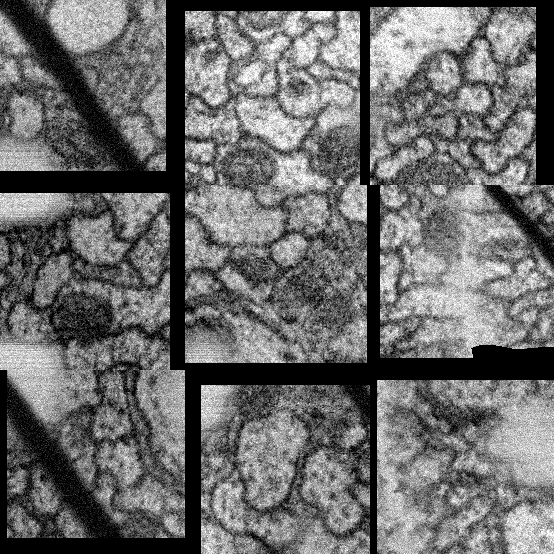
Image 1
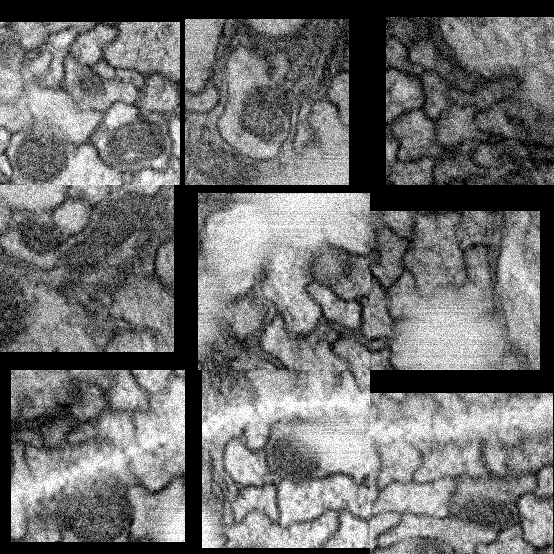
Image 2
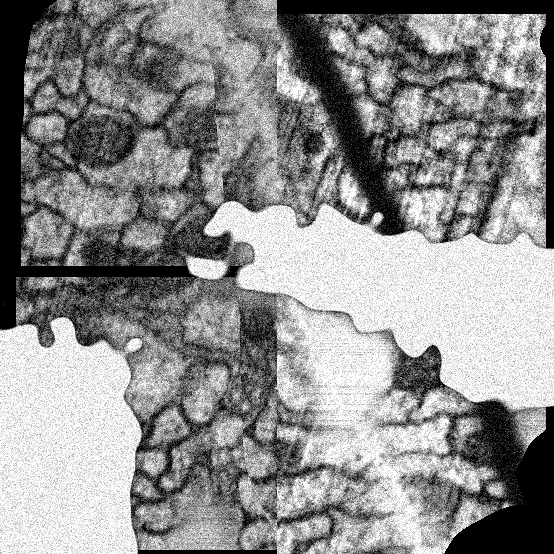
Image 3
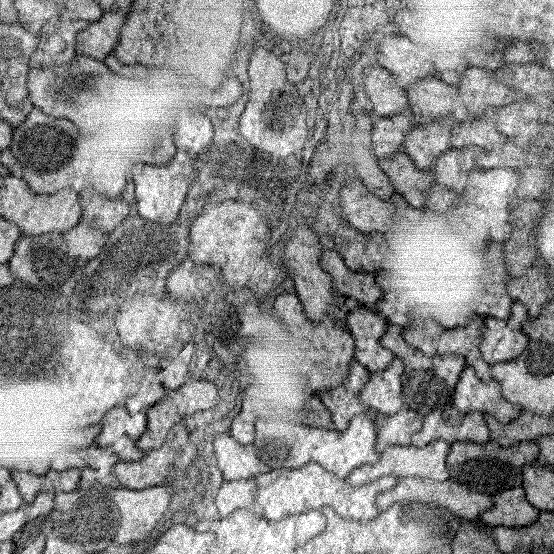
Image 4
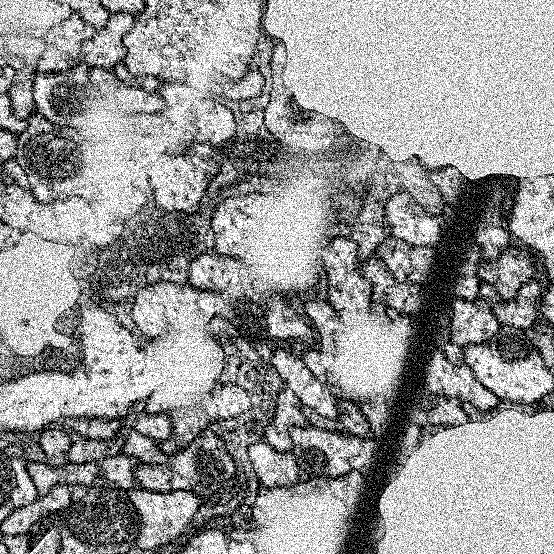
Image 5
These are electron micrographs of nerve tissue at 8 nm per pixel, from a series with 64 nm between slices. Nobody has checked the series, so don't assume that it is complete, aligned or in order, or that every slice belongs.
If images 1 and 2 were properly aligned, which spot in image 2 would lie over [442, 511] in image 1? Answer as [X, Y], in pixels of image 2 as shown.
[467, 167]

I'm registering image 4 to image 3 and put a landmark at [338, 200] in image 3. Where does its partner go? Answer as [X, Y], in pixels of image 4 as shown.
[340, 213]

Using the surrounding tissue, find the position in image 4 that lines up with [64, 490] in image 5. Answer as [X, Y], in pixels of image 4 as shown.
[45, 498]

